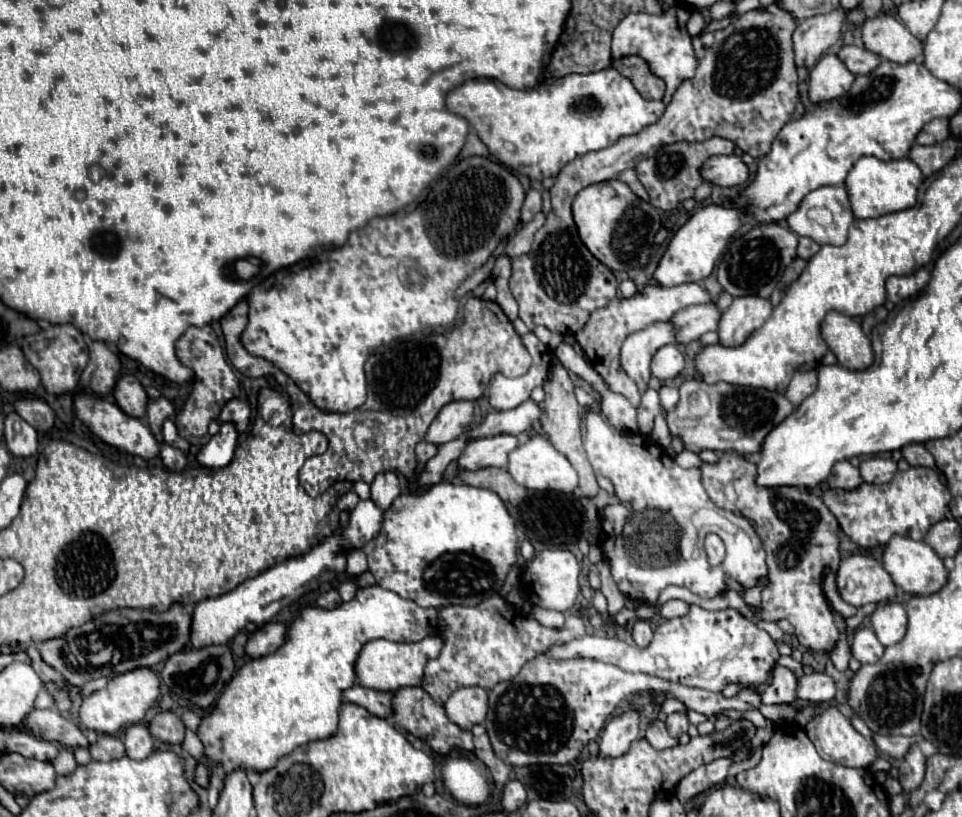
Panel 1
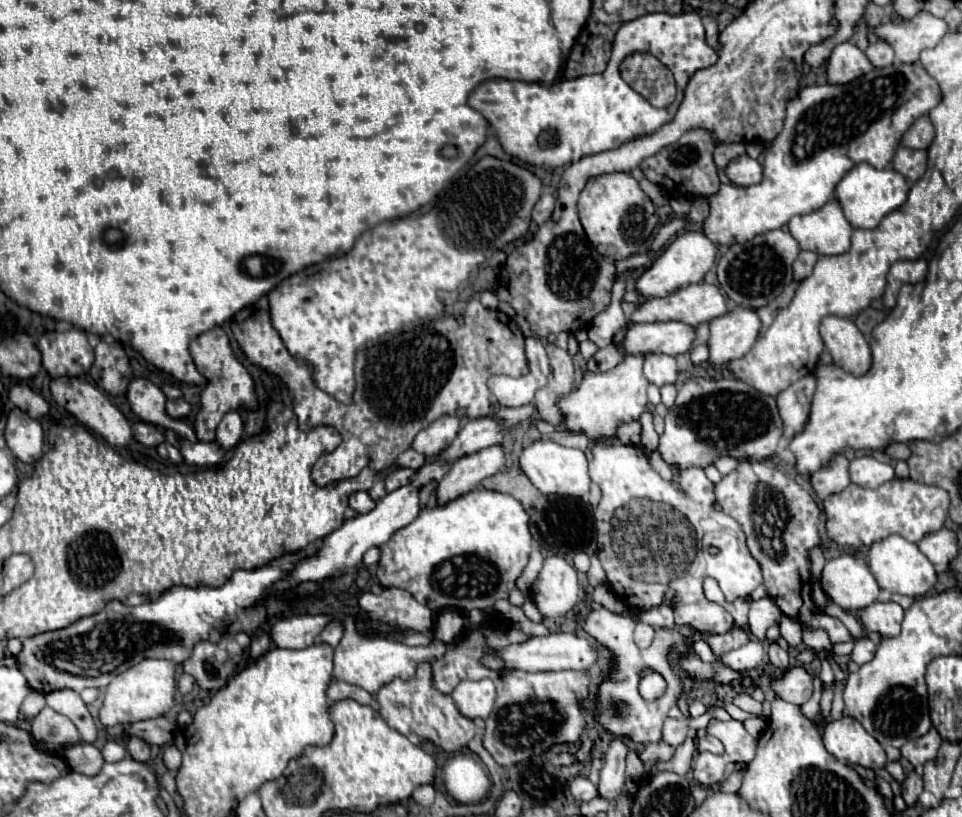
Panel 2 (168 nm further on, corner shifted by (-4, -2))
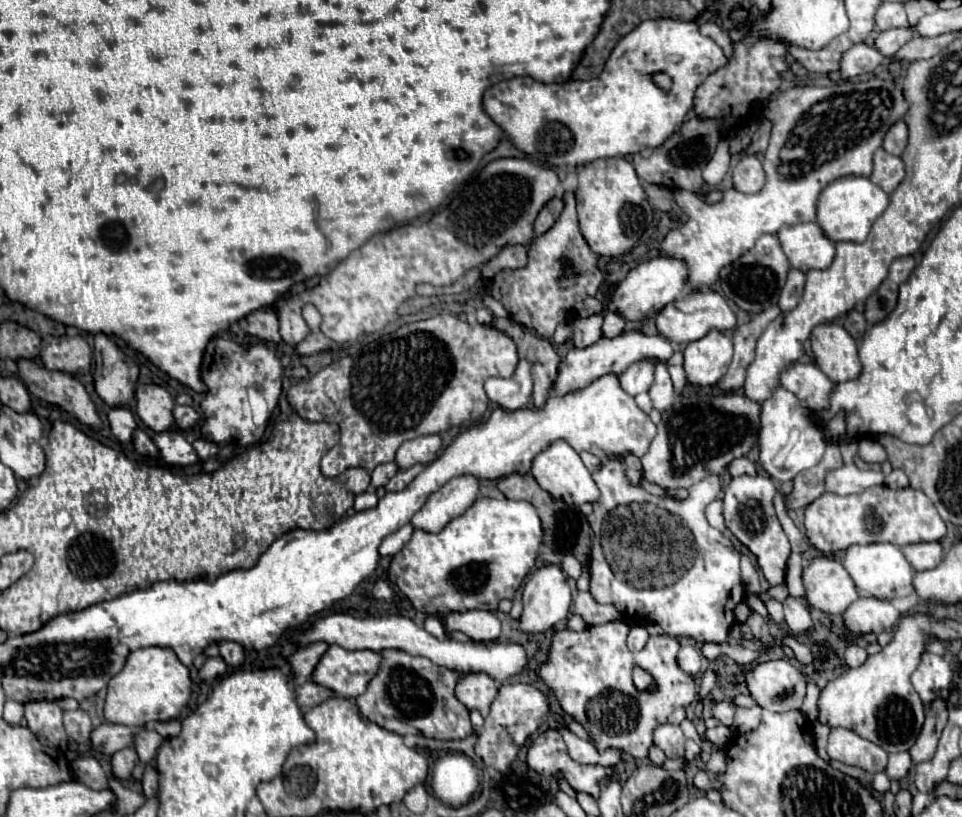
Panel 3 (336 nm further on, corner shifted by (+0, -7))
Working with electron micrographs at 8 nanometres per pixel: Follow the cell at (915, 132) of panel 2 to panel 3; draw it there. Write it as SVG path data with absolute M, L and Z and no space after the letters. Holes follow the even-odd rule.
M897 120L885 134L883 150L893 156L901 156L905 146L907 146L907 126L903 120Z

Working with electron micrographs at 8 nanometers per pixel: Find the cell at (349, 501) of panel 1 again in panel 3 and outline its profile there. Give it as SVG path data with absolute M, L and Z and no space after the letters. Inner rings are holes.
M367 490L367 492L363 492L363 494L359 494L359 496L355 498L355 510L357 510L357 512L369 510L369 508L373 508L377 502L379 502L379 496L375 494L375 490Z

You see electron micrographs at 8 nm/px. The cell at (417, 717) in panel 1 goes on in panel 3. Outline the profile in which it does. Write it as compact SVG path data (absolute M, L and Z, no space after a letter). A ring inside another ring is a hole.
M383 650L379 672L367 684L367 690L357 696L359 712L371 722L405 734L421 734L437 740L461 740L473 732L469 710L455 698L455 686L465 676L459 670L441 668L425 656L411 656L399 650Z

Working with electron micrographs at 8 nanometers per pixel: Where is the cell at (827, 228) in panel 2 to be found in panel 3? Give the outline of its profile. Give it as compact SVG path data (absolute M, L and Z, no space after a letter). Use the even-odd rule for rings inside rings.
M815 222L783 226L777 240L791 264L791 268L825 270L835 258L835 242L831 242Z

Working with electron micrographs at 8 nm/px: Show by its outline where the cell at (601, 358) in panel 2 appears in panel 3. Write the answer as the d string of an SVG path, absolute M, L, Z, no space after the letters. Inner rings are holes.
M633 330L633 332L623 332L613 340L601 338L601 340L597 340L595 344L591 344L583 350L571 348L567 352L565 360L559 364L559 372L557 372L557 378L555 378L555 384L553 384L553 394L565 396L567 392L577 392L581 388L587 388L587 384L601 378L603 374L621 374L627 366L631 366L633 362L637 362L641 358L667 362L671 356L673 356L673 346L663 336L647 336L643 332Z

